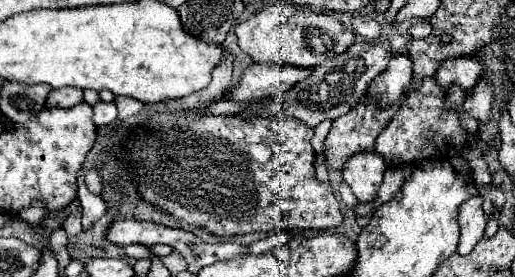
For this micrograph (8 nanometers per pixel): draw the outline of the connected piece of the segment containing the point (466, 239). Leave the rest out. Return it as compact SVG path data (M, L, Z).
M477 195L465 201L459 208L460 237L457 245L459 255L467 255L483 237L487 221L481 205L483 205L483 197Z

